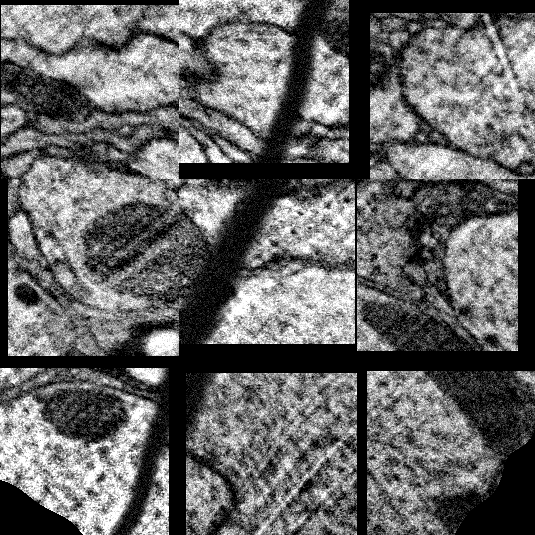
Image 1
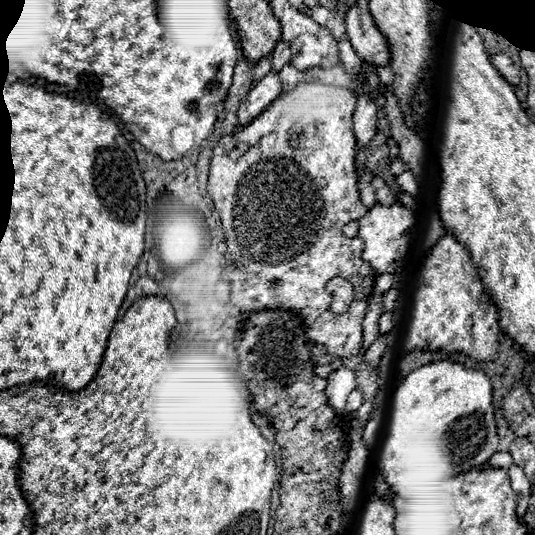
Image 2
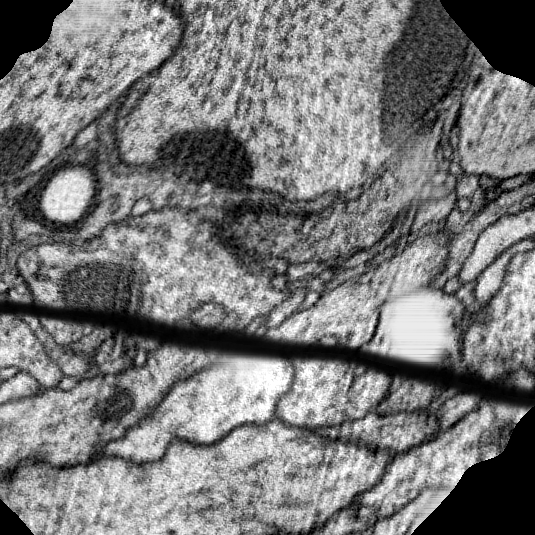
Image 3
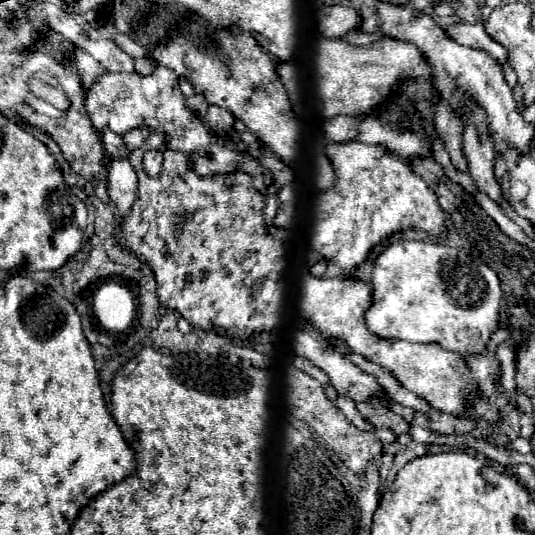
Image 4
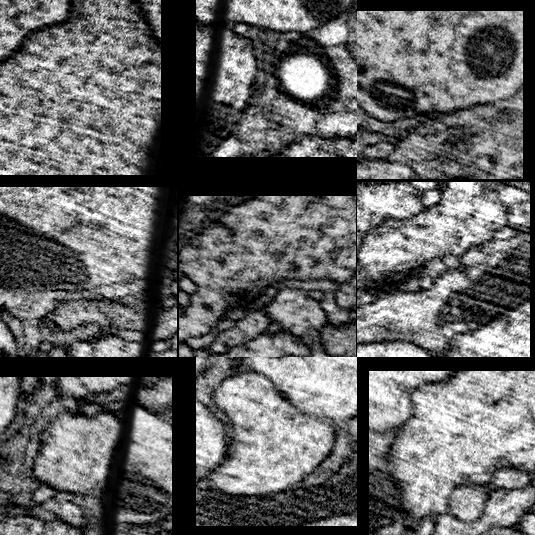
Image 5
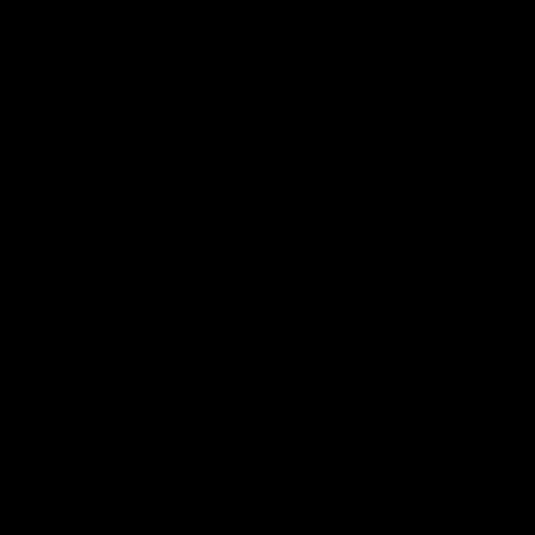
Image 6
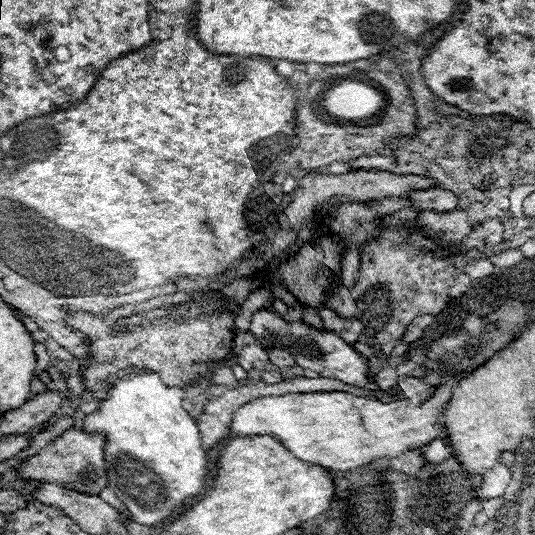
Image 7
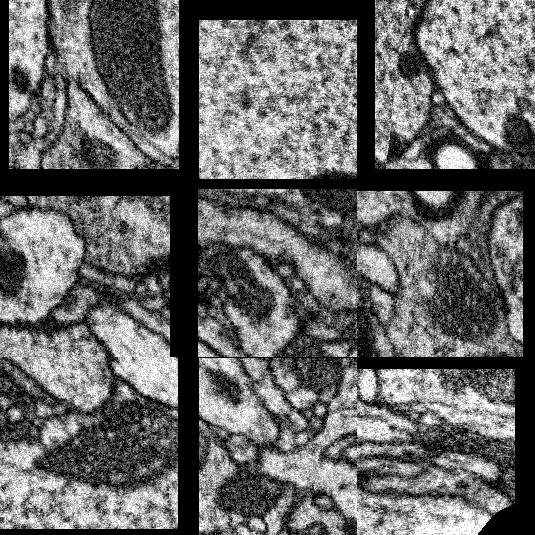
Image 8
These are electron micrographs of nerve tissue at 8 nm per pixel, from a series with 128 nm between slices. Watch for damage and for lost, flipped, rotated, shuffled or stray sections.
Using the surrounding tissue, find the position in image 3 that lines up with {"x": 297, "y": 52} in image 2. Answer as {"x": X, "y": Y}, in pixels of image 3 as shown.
{"x": 1, "y": 328}

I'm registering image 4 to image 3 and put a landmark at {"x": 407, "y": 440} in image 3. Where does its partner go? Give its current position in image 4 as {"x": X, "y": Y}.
{"x": 468, "y": 154}

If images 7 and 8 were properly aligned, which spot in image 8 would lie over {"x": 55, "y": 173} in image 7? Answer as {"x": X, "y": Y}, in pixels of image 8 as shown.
{"x": 206, "y": 26}

